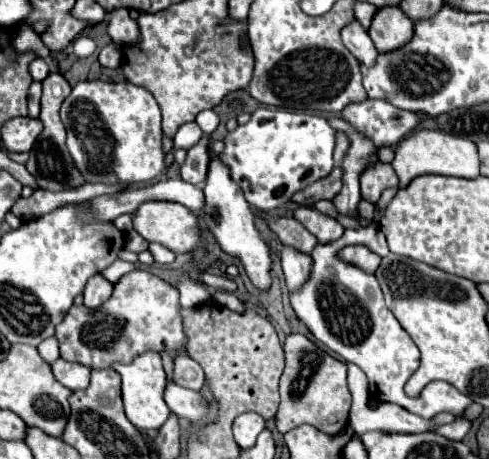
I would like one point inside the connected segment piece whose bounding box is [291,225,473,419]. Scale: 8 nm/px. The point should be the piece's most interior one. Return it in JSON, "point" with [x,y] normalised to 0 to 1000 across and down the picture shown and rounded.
{"point":[699,667]}

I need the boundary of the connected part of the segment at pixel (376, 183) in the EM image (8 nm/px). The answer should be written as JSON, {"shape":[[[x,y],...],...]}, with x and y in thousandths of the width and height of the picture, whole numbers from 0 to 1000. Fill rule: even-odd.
{"shape":[[[771,351],[767,359],[759,359],[742,373],[742,381],[738,381],[738,429],[746,438],[771,442],[775,425],[796,407],[816,407],[816,390],[812,390],[800,359],[783,359]]]}

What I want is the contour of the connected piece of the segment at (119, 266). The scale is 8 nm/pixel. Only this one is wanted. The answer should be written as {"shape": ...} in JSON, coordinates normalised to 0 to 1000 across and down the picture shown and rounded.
{"shape":[[[239,564],[235,573],[227,573],[227,582],[219,582],[219,586],[211,590],[211,603],[219,603],[227,617],[239,617],[252,595],[264,595],[264,590],[272,590],[272,586],[276,586],[272,573],[260,573],[260,569]]]}

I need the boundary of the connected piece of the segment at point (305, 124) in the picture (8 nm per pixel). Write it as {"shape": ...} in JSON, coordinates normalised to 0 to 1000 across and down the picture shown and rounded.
{"shape":[[[534,233],[501,272],[464,290],[456,307],[456,355],[468,359],[472,381],[501,416],[509,447],[530,460],[579,451],[599,420],[673,381],[681,368],[685,281],[652,251]]]}

